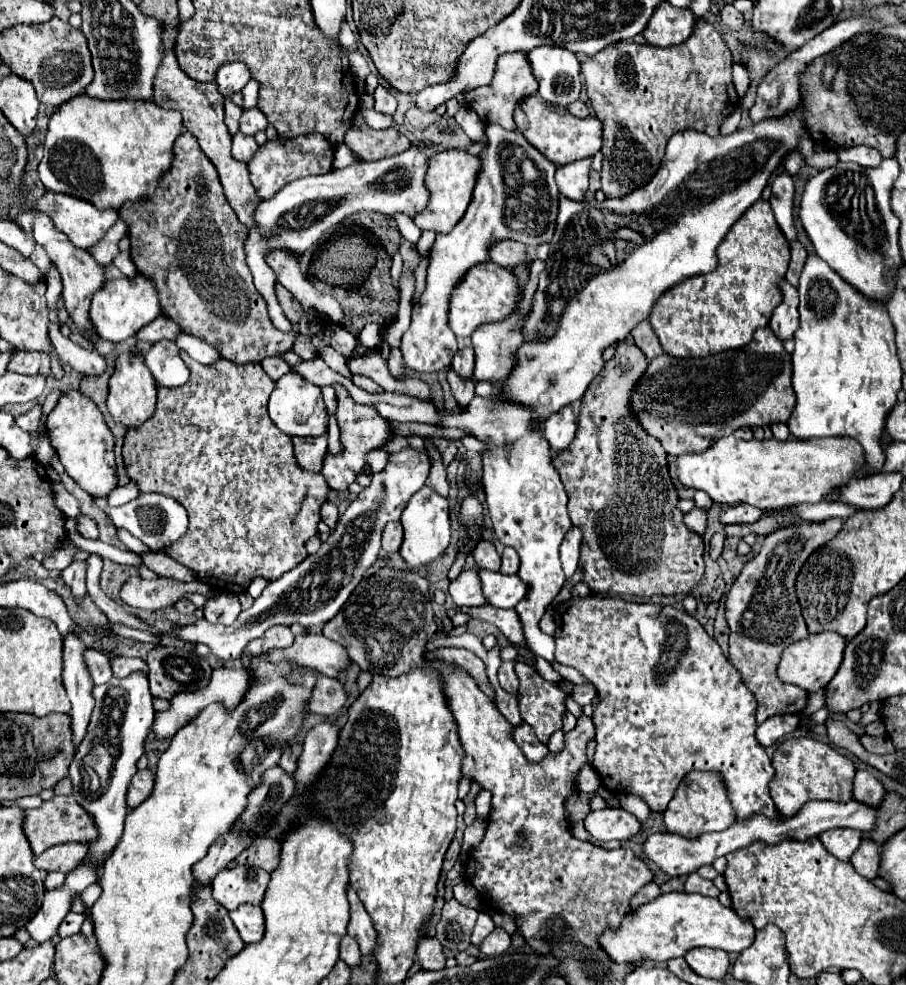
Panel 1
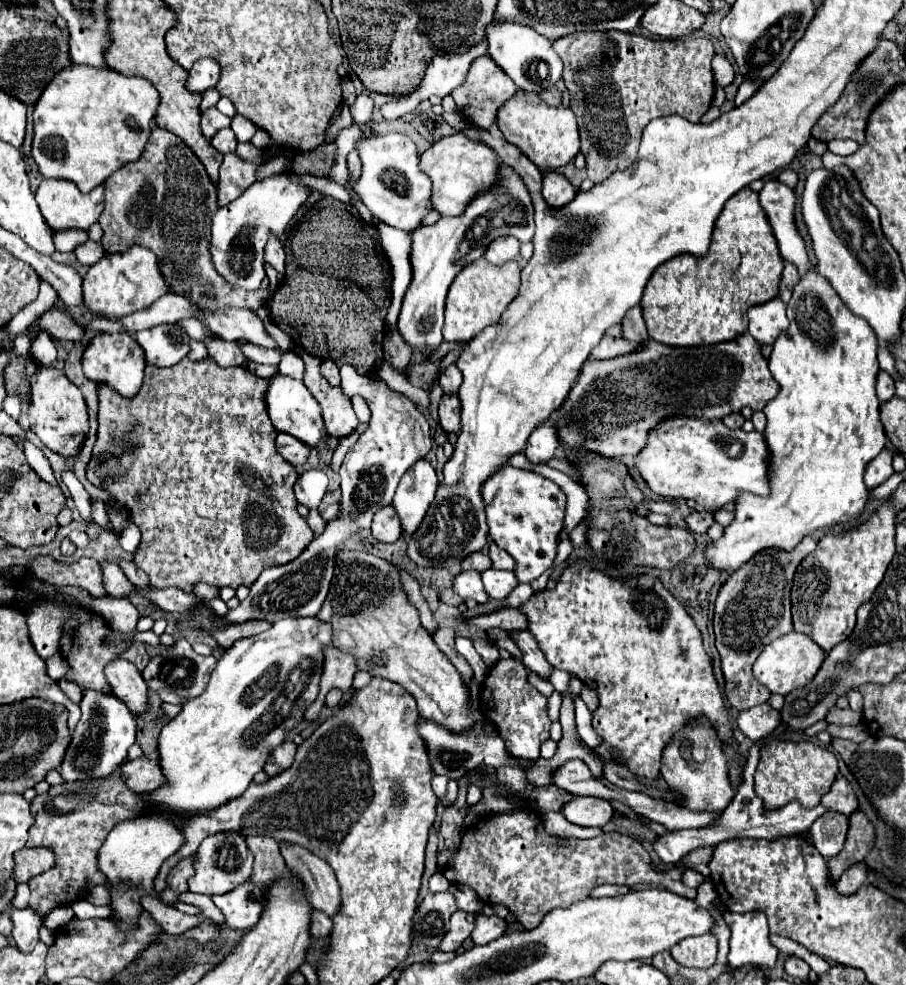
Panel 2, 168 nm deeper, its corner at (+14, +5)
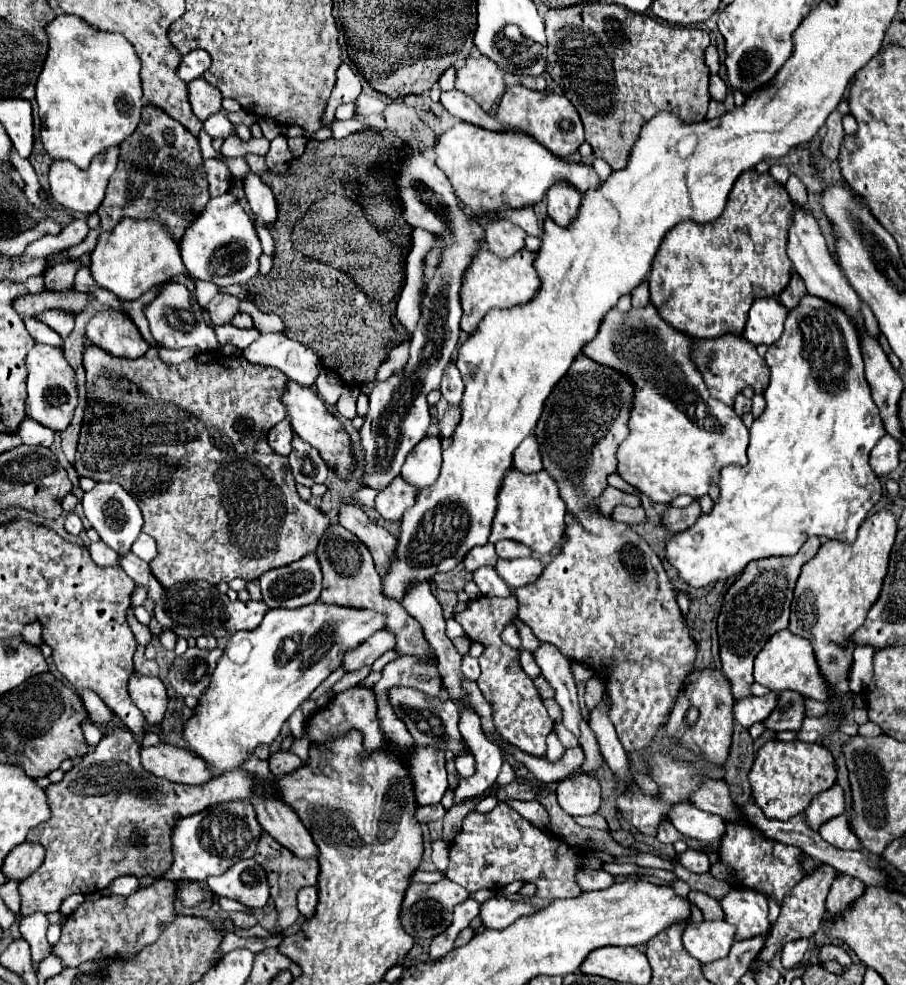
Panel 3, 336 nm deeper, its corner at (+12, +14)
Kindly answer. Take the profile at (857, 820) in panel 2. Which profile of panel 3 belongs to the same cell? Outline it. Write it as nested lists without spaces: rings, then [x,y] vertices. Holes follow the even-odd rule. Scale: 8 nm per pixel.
[[[821,863],[819,869],[815,869],[815,873],[805,875],[803,881],[799,881],[799,883],[793,887],[791,897],[789,897],[789,893],[785,895],[783,905],[781,905],[781,915],[779,915],[779,919],[771,925],[771,929],[769,929],[769,933],[767,933],[767,937],[765,937],[765,945],[763,945],[763,949],[761,949],[759,957],[757,957],[761,963],[769,963],[769,961],[773,959],[773,955],[783,949],[785,943],[815,935],[815,931],[819,929],[819,923],[821,923],[821,917],[823,917],[823,913],[825,913],[825,899],[827,899],[829,887],[831,887],[831,883],[835,881],[837,875],[839,875],[837,869],[833,869],[833,867],[827,865],[827,863]]]

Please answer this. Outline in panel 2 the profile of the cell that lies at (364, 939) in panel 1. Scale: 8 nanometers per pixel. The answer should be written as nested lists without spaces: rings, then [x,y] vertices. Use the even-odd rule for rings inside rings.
[[[281,840],[279,850],[289,866],[289,870],[299,878],[303,884],[309,904],[317,910],[323,910],[327,916],[337,912],[341,902],[339,898],[339,884],[337,878],[327,862],[311,854],[307,848]]]

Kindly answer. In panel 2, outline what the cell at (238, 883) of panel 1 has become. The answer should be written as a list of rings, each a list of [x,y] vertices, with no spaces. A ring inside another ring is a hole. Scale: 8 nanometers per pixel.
[[[231,830],[209,834],[197,848],[197,854],[193,858],[193,868],[195,874],[187,880],[187,884],[189,884],[189,892],[197,892],[197,894],[207,894],[207,896],[225,894],[233,890],[233,886],[249,880],[253,870],[253,854],[245,842],[245,834]]]

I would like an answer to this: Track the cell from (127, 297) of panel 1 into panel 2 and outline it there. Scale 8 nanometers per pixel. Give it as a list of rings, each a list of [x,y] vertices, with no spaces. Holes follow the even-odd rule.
[[[129,246],[119,254],[105,254],[99,262],[89,266],[83,278],[85,310],[97,316],[121,316],[133,310],[145,310],[157,298],[167,294],[169,282],[163,278],[157,256],[145,246]]]

